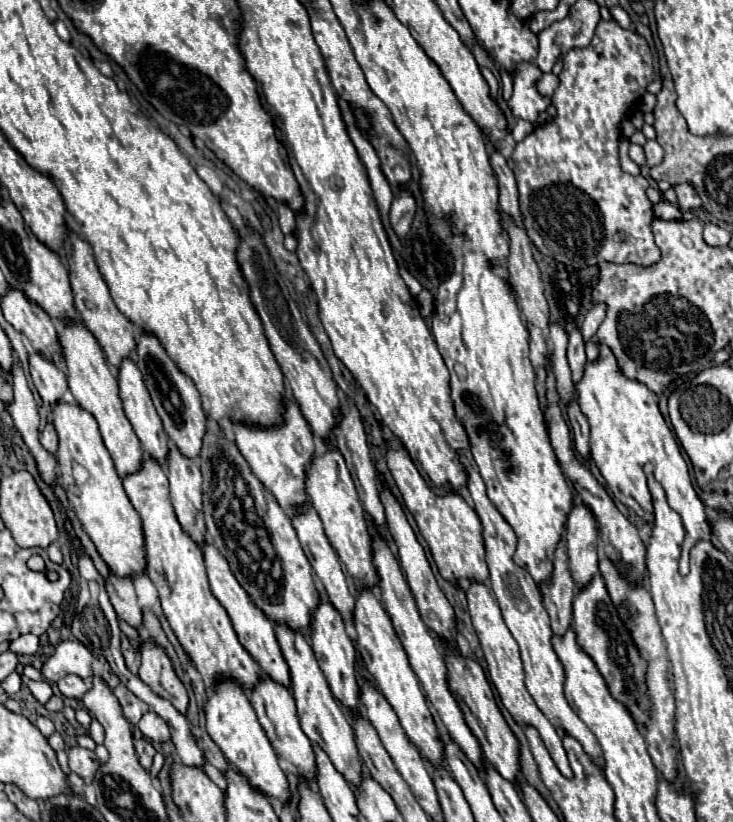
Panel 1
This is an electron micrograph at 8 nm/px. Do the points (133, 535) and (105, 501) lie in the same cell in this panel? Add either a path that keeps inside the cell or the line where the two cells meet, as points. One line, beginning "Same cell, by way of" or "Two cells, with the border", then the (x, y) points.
Same cell, by way of (113, 523)

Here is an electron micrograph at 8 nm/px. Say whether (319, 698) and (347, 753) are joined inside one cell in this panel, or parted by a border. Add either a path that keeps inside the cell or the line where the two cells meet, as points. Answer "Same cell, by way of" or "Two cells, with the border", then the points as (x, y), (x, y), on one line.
Same cell, by way of (327, 725)

